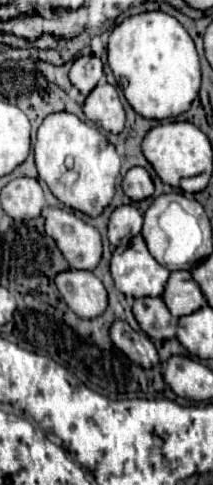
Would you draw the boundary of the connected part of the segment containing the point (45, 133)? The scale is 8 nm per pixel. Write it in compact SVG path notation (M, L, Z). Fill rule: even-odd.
M69 111L49 113L37 131L33 149L39 177L63 205L95 217L111 203L121 161L115 145L109 143L109 139L95 127L89 127ZM69 159L73 161L73 165L69 163Z

